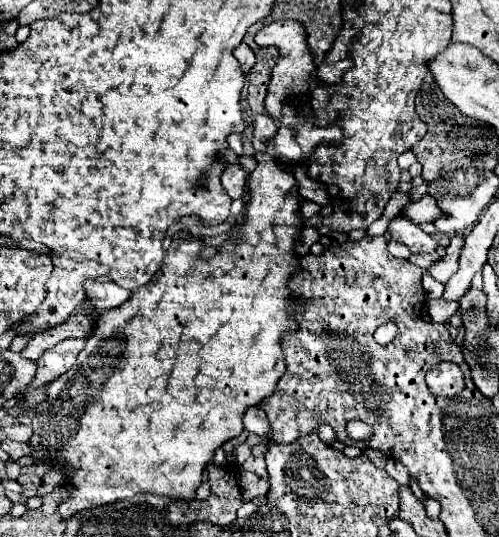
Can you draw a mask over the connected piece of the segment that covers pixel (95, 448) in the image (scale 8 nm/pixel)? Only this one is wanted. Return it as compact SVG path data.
M284 106L284 114L280 118L280 128L276 132L276 136L270 140L268 150L264 154L256 154L258 166L254 172L250 172L248 176L248 204L246 204L246 220L238 226L234 226L230 230L230 240L224 242L214 258L202 260L202 250L206 248L206 244L202 244L198 238L192 238L188 232L180 232L174 236L174 244L170 244L170 248L166 250L166 256L162 260L160 270L152 276L152 280L148 284L144 284L142 288L134 290L132 298L122 304L120 308L112 308L108 312L102 312L102 316L98 318L96 330L94 334L86 340L82 352L78 354L74 366L62 374L60 378L56 378L54 382L48 384L46 388L46 402L42 406L34 408L34 420L32 420L32 428L34 434L30 436L28 444L32 446L32 458L38 462L38 466L34 468L34 474L44 478L54 464L58 464L62 468L62 474L66 476L62 484L70 486L72 490L68 490L68 496L62 498L60 506L58 506L58 514L60 518L68 520L70 516L88 510L88 508L96 508L102 504L112 504L116 500L124 500L130 496L136 496L140 492L150 492L150 494L160 494L160 496L168 496L172 500L194 500L196 498L196 488L202 482L202 472L204 468L212 462L216 448L220 448L224 442L228 442L230 438L236 438L242 434L242 416L248 408L252 406L260 406L268 394L272 396L274 386L278 382L278 378L284 374L286 364L284 364L284 352L280 348L280 338L282 334L294 332L298 326L294 322L294 318L286 312L286 304L292 302L290 296L290 288L286 286L290 276L298 270L298 258L294 256L294 242L298 238L300 232L300 222L302 222L302 214L300 214L300 206L298 202L302 200L296 188L296 180L294 176L288 172L290 162L292 164L306 164L308 156L316 150L316 146L320 142L340 142L340 126L328 126L328 128L316 128L314 120L312 120L312 112L308 112L308 108L302 110L302 114L298 116L298 110L292 106Z

